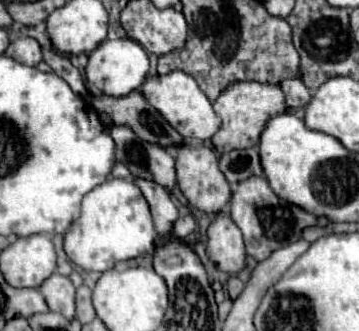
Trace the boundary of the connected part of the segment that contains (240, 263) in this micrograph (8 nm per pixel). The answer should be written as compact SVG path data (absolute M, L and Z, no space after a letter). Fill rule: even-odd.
M228 209L218 213L208 229L208 257L218 265L220 271L240 273L246 269L246 249L244 239L236 223L232 221Z

